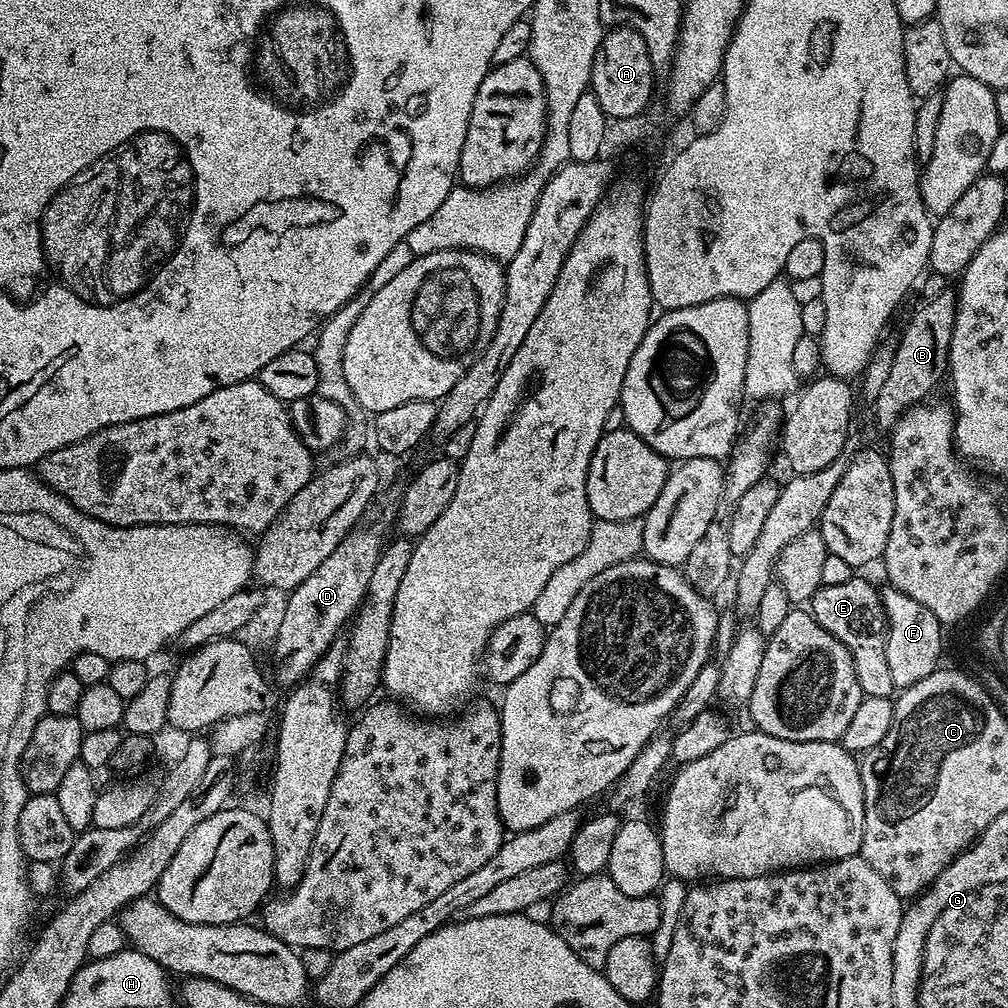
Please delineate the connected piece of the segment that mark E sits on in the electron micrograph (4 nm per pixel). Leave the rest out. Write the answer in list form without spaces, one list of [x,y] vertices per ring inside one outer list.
[[[860,574],[853,575],[850,582],[839,586],[820,585],[810,601],[813,618],[830,630],[850,650],[854,658],[854,670],[858,674],[858,686],[862,686],[865,696],[891,697],[894,692],[894,678],[890,678],[890,665],[886,662],[886,640],[888,638],[888,619],[884,617],[884,607],[880,601],[880,588],[870,581],[863,580]]]

